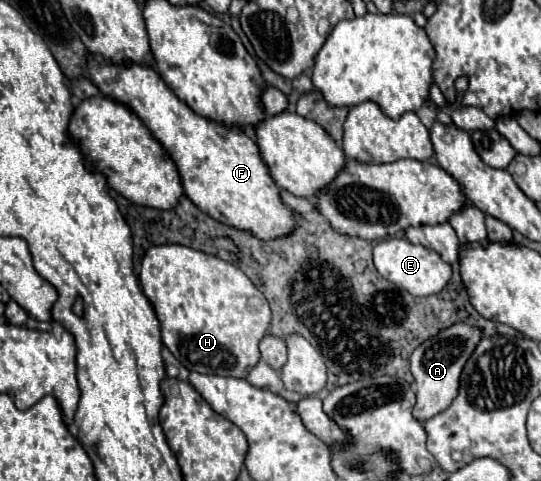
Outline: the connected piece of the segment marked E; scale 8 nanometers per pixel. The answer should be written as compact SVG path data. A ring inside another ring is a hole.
M388 239L388 241L380 241L374 247L374 265L378 269L378 273L394 283L404 287L408 293L416 295L416 297L426 297L426 295L436 295L440 293L448 281L452 279L452 267L442 261L442 257L432 251L426 249L422 245L412 245L406 239Z

